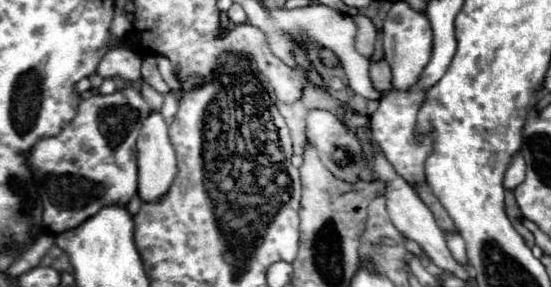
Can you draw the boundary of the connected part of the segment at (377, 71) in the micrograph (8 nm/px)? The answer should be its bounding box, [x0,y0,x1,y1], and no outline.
[369,60,393,90]

